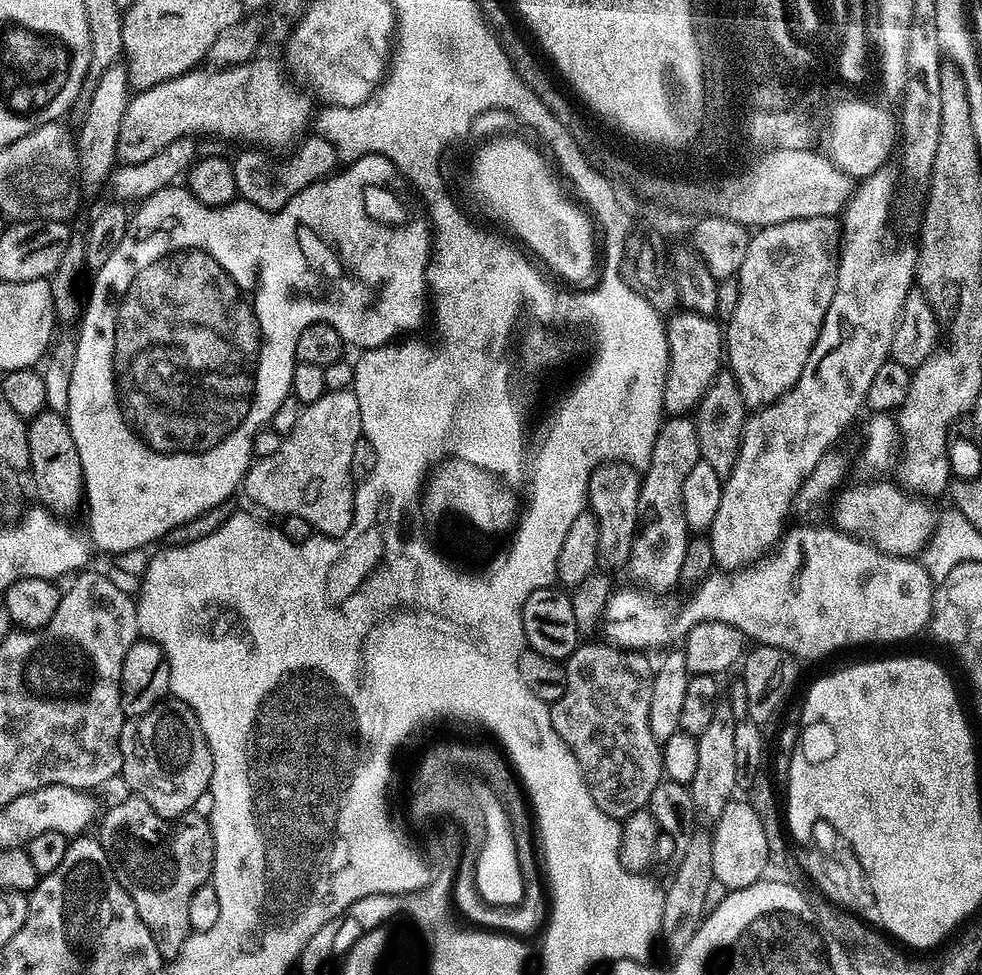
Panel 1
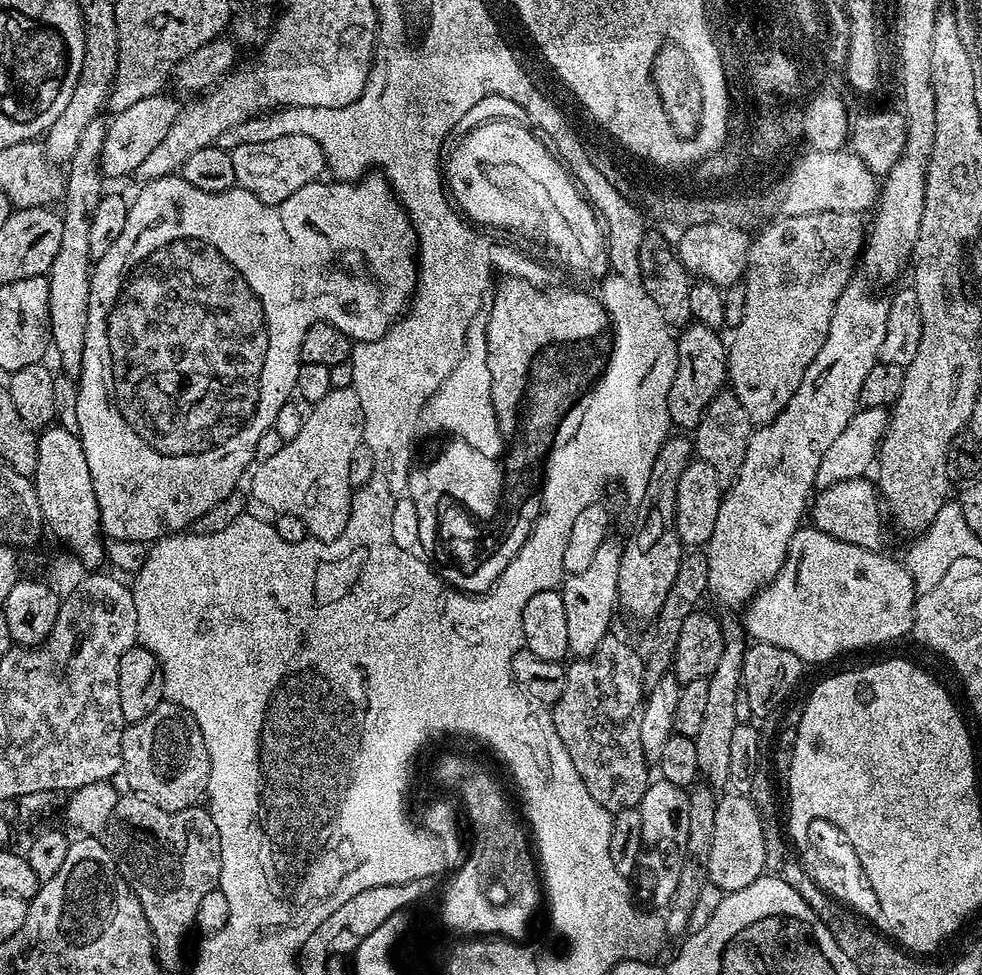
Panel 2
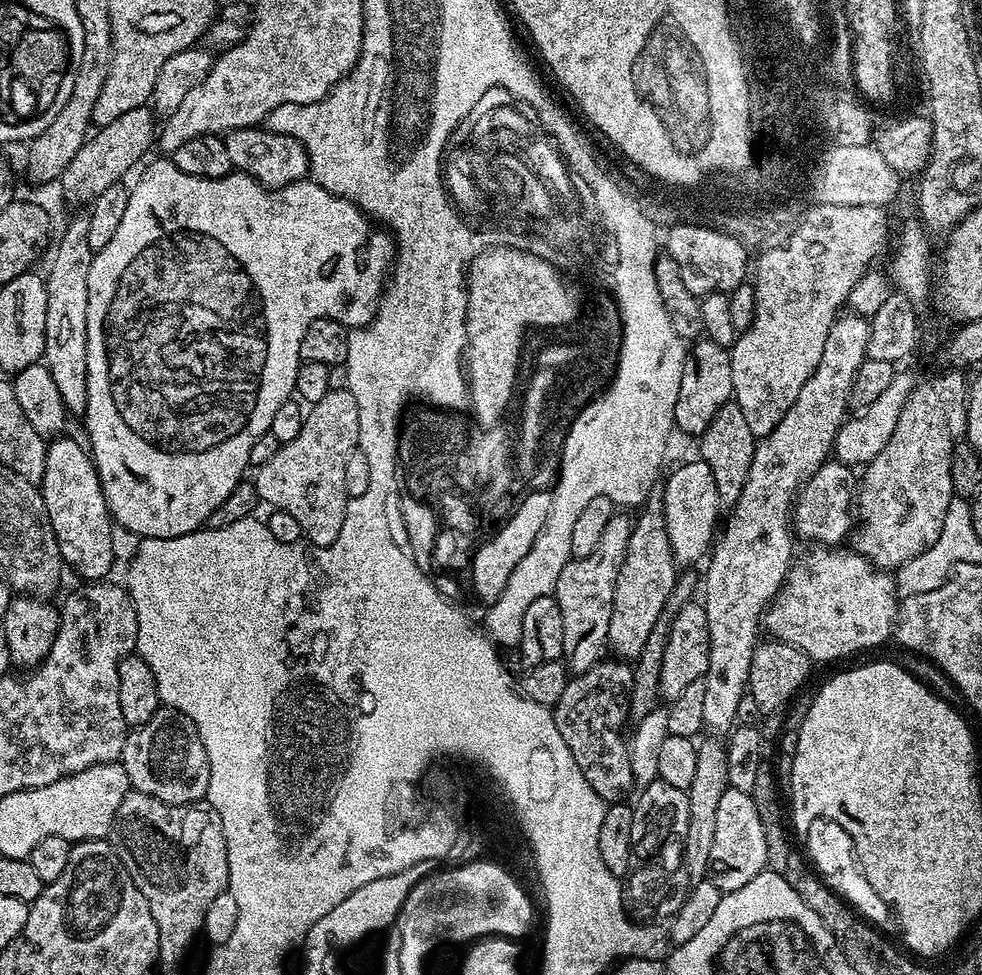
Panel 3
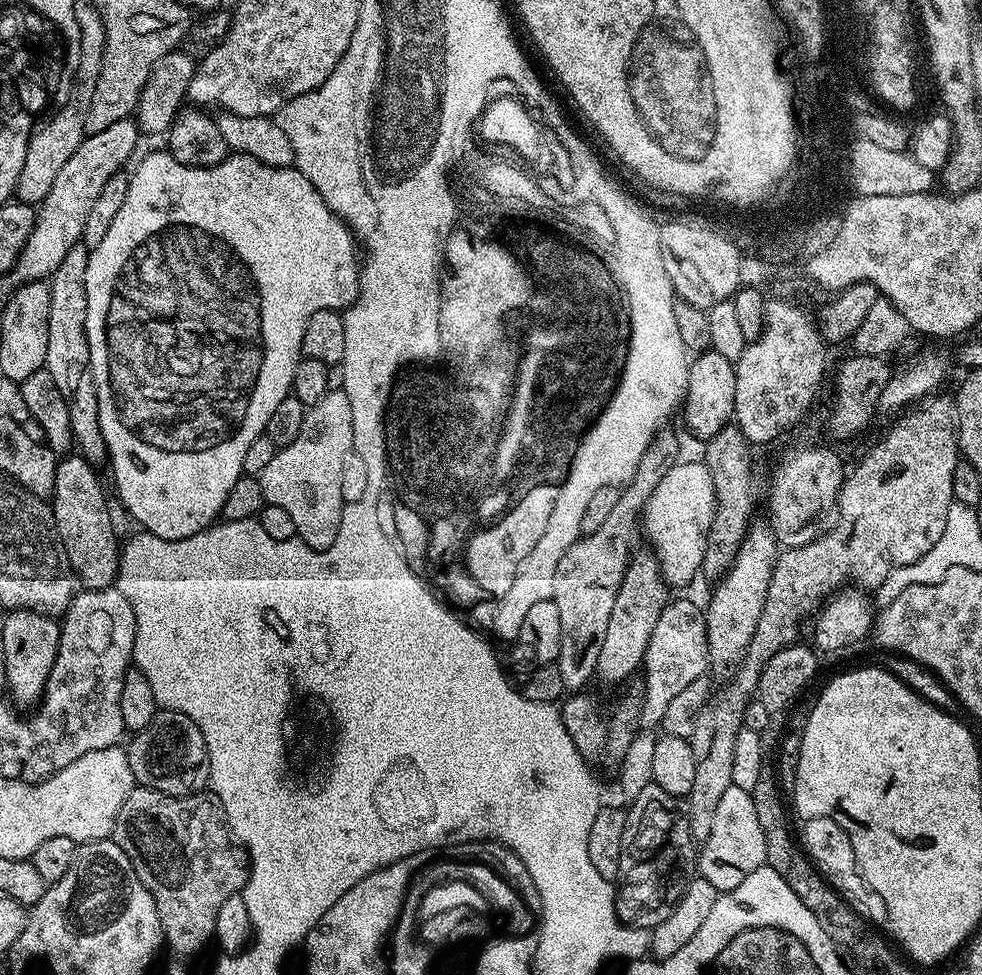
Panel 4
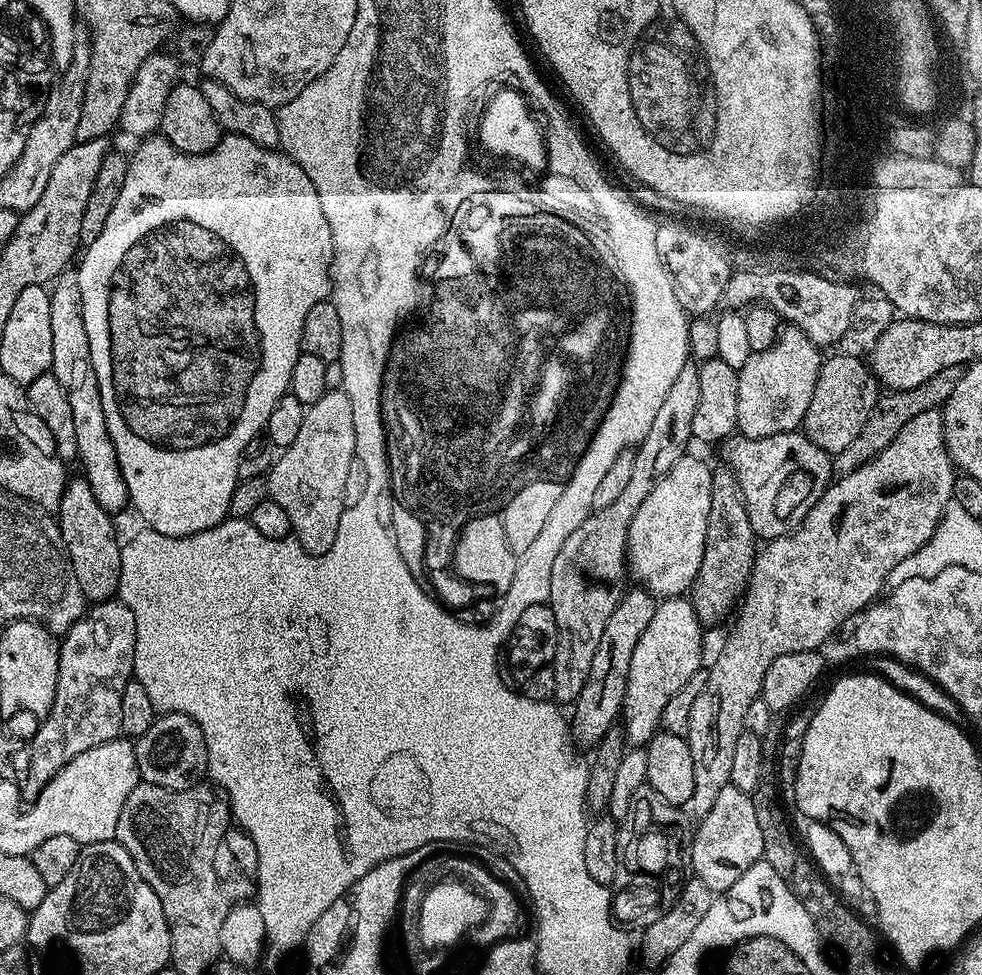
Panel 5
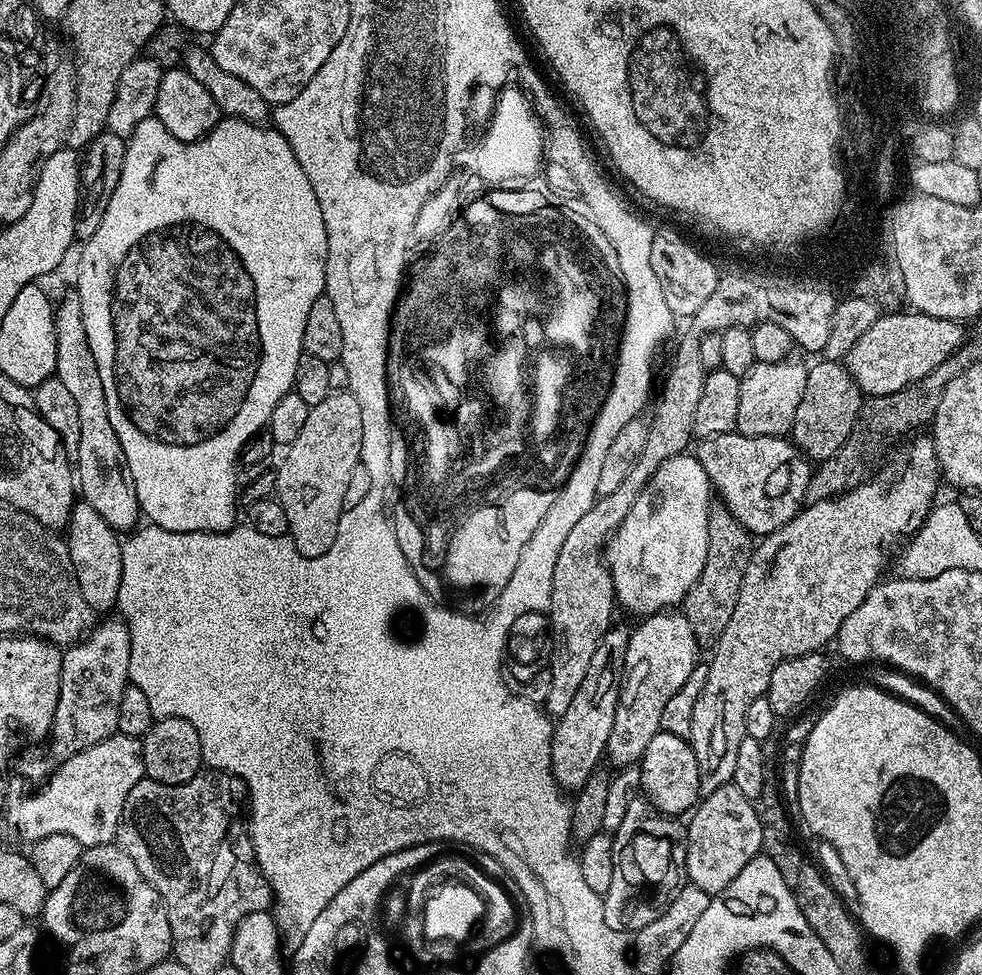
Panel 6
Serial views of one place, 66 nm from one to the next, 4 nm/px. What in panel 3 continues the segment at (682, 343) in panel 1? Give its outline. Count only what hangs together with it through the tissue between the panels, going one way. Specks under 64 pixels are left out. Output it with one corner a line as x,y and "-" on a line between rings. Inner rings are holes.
700,338
687,349
682,366
682,386
678,386
678,402
674,402
674,422
679,431
698,438
710,426
710,418
733,399
734,378
730,378
729,349
718,342

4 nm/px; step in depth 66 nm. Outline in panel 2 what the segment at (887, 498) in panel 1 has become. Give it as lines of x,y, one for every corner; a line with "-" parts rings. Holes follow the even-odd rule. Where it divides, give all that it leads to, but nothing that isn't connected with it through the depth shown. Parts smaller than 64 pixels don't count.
861,478
834,482
829,488
819,489
815,496
810,504
811,527
830,534
830,538
838,538
842,542
862,546
871,552
881,551
885,547
883,545
885,517
882,515
882,497
873,481
871,484
868,478

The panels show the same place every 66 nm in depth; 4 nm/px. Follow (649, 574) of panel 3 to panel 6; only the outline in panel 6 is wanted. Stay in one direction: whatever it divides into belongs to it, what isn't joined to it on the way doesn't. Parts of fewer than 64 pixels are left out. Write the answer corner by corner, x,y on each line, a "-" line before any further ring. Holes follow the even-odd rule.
627,627
609,628
602,642
598,642
598,650
594,650
594,658
590,658
590,667
586,669
586,678
582,678
582,686
578,686
578,691
575,692
566,714
562,714
555,721
550,758
552,773
561,789
581,788
586,778
590,778
590,774
595,772
601,761
605,759
610,729
614,726
614,710
618,710
629,635

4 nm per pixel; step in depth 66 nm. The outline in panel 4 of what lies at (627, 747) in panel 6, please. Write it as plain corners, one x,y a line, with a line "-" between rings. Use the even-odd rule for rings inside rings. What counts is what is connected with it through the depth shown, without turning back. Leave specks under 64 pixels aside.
669,599
662,610
658,623
654,626
654,634
650,634
650,646
646,646
646,654
642,665
644,682
644,717
643,723
648,726
659,725
662,714
668,703
681,692
694,678
705,675
709,671
708,631
704,617
705,609
700,608
692,600

